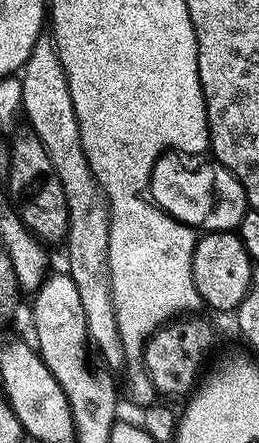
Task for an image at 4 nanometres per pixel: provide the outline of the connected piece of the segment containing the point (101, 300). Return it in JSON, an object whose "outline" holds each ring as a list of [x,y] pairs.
{"outline":[[[50,35],[39,37],[37,46],[29,62],[21,73],[21,108],[30,131],[41,138],[41,146],[49,150],[53,170],[65,186],[65,198],[69,202],[71,225],[67,231],[65,249],[67,260],[71,263],[69,275],[76,283],[88,320],[90,343],[99,347],[101,355],[107,359],[106,367],[116,370],[125,364],[123,339],[119,333],[119,323],[115,314],[115,299],[111,290],[111,267],[109,266],[109,246],[111,245],[111,212],[106,197],[95,179],[91,164],[83,149],[81,130],[73,106],[71,91],[67,85],[67,75],[55,50],[55,41]]]}

